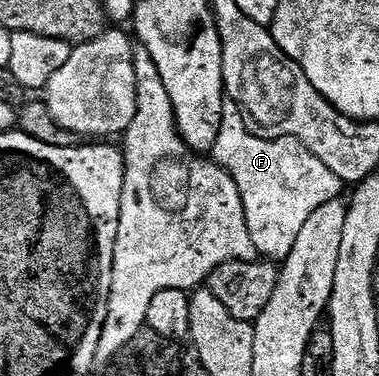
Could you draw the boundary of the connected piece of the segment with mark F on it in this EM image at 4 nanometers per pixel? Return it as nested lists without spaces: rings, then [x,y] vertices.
[[[231,100],[225,101],[214,158],[238,184],[251,245],[257,246],[264,253],[261,255],[269,259],[283,260],[294,248],[302,224],[310,220],[310,212],[339,195],[336,193],[342,186],[342,179],[300,139],[291,136],[263,138],[255,132],[260,133],[249,125],[240,107]]]

